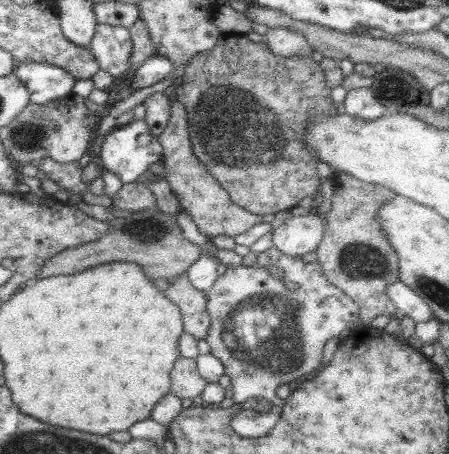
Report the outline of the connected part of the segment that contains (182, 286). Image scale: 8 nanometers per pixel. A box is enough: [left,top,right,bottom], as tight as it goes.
[166,273,211,340]

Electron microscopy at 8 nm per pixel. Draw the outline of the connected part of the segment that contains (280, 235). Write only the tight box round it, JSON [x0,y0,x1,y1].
[272,211,326,256]

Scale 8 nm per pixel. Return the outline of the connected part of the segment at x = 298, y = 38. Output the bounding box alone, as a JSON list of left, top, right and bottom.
[263,28,313,56]

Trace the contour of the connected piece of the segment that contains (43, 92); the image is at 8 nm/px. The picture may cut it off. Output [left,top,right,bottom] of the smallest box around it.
[15,63,76,104]

